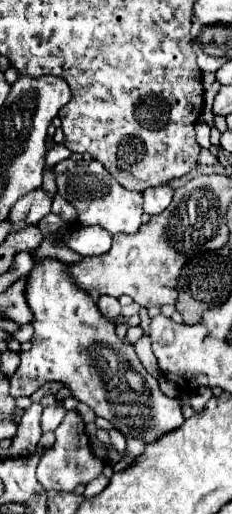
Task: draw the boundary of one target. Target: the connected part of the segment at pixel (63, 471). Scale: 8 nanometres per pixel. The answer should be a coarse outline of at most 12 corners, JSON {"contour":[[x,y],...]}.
{"contour":[[68,411],[44,451],[38,481],[72,491],[102,475],[76,411]]}

